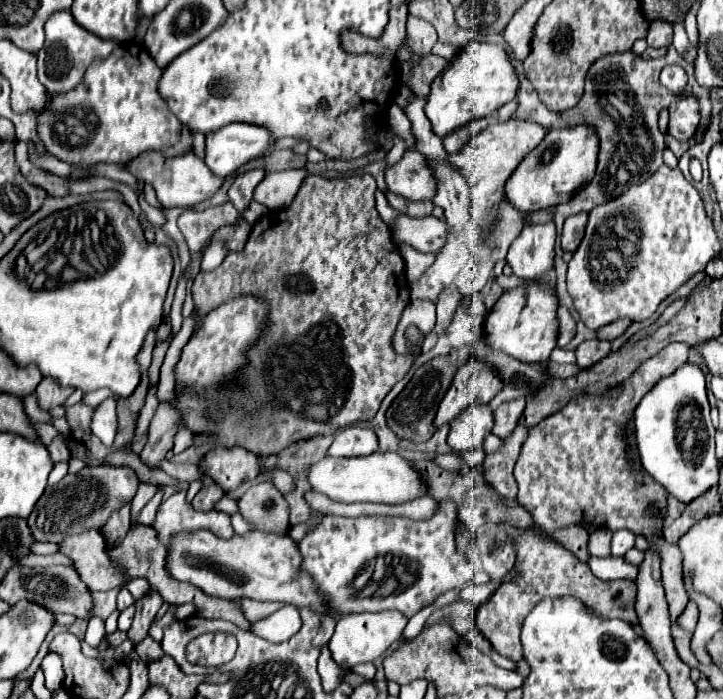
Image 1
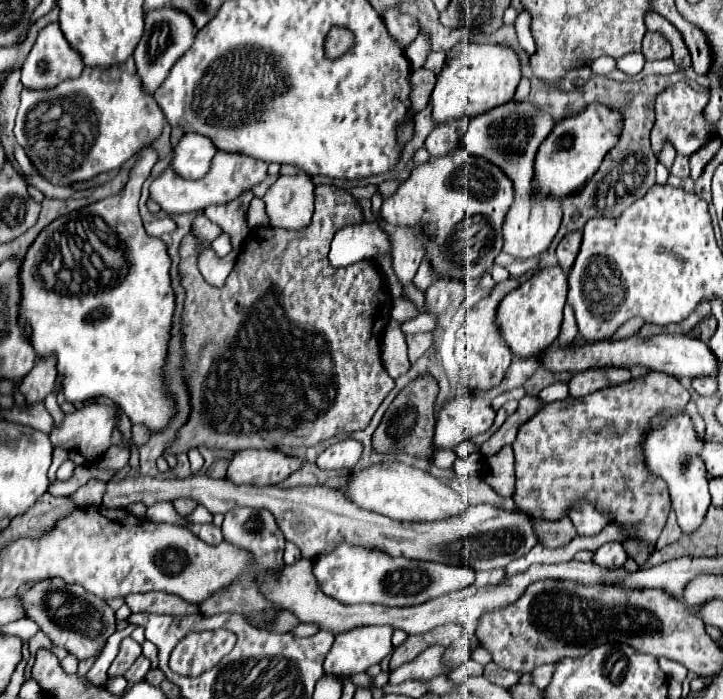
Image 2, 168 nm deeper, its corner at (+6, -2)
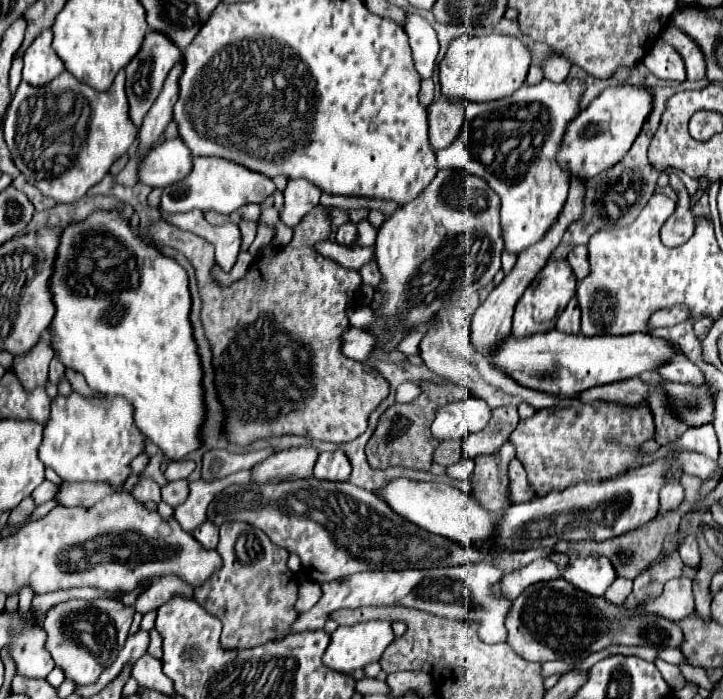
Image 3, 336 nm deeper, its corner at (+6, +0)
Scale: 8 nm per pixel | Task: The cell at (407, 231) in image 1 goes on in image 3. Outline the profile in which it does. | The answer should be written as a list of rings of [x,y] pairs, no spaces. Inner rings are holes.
[[[345,223],[345,225],[341,225],[335,232],[335,239],[339,245],[353,247],[355,241],[357,241],[357,225],[355,225],[355,223]]]

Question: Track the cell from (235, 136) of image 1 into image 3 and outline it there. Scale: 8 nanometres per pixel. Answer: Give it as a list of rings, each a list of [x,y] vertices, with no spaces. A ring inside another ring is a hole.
[[[181,137],[159,143],[139,167],[139,181],[149,187],[167,187],[193,169],[193,153]]]

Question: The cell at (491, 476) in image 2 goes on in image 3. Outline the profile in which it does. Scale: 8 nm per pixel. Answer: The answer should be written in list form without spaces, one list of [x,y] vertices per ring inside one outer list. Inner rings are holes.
[[[517,457],[509,463],[509,489],[507,489],[507,497],[511,503],[523,503],[533,499],[533,489],[529,489],[529,481],[525,477],[525,469],[521,465],[521,461],[517,461]]]

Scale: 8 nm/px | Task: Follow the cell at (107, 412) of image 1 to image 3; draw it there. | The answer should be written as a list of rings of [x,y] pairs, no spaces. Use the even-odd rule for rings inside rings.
[[[73,393],[71,397],[63,399],[57,397],[51,403],[51,417],[49,425],[43,433],[43,443],[39,449],[39,459],[45,463],[45,467],[51,467],[57,471],[57,475],[63,481],[109,481],[111,485],[119,487],[125,477],[129,477],[129,461],[144,452],[146,438],[141,431],[133,425],[133,405],[123,397],[81,397]]]

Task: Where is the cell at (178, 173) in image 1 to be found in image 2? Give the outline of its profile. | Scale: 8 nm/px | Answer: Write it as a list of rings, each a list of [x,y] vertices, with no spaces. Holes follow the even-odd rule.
[[[217,153],[209,173],[197,181],[181,179],[171,169],[165,169],[163,175],[151,183],[151,199],[157,201],[167,215],[191,213],[191,211],[201,211],[209,205],[231,203],[245,191],[263,183],[265,177],[267,177],[267,165],[263,161],[245,157],[245,155],[237,155],[237,153]]]

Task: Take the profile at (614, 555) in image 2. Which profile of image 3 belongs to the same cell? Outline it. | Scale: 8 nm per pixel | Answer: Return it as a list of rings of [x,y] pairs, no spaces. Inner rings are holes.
[[[589,555],[583,559],[571,559],[571,565],[563,571],[563,577],[585,593],[601,597],[617,575],[607,557]]]

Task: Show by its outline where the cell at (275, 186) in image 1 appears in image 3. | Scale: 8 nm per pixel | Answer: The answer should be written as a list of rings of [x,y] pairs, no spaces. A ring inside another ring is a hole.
[[[289,179],[283,191],[283,209],[279,213],[281,221],[289,227],[301,223],[305,213],[309,213],[319,203],[319,187],[309,183],[307,179]]]

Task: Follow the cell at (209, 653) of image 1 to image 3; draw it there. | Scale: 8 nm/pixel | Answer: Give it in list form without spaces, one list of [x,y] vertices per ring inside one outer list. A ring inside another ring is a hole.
[[[225,521],[221,525],[217,551],[223,567],[205,585],[195,589],[195,601],[221,619],[221,647],[247,649],[283,637],[297,619],[297,611],[293,609],[297,601],[297,577],[287,567],[289,551],[277,547],[261,529],[243,521]]]

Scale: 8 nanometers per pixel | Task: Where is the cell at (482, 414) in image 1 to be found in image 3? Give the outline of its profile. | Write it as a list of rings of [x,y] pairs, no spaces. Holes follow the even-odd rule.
[[[469,397],[465,401],[447,403],[437,409],[433,421],[433,437],[437,441],[463,439],[469,433],[481,431],[491,419],[491,407],[485,399]]]

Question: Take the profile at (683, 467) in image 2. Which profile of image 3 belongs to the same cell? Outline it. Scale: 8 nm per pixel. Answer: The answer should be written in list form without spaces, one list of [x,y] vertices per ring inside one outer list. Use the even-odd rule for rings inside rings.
[[[687,535],[687,537],[683,539],[681,547],[679,547],[679,553],[681,553],[681,559],[683,559],[687,565],[691,565],[691,567],[699,565],[701,553],[699,553],[699,547],[697,547],[697,537],[695,537],[695,535]]]

